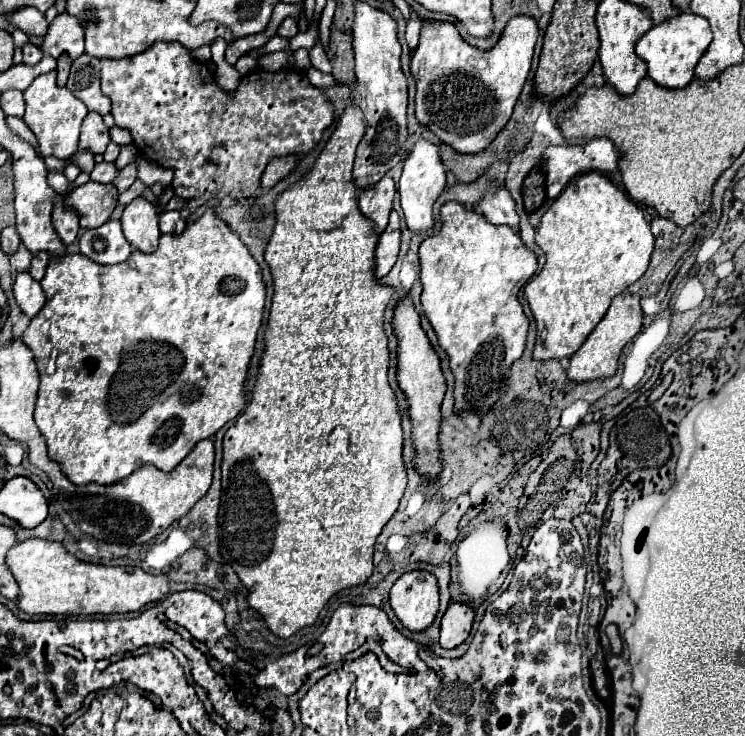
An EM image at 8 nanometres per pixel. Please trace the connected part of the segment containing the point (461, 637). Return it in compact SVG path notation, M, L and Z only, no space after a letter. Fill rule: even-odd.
M450 604L440 626L440 646L442 648L456 648L460 646L472 630L474 608L468 604Z

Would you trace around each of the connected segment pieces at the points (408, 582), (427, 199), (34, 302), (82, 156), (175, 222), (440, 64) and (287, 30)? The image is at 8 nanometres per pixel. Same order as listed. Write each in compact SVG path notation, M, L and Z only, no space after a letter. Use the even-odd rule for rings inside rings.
M416 570L400 576L390 590L390 606L410 632L426 630L438 614L438 582L430 572Z
M426 140L416 142L412 154L404 162L404 172L398 182L398 192L402 200L402 210L406 216L406 226L410 232L426 232L432 230L436 220L434 220L434 202L446 188L446 170L444 164L440 164L440 154L438 148Z
M20 272L16 276L16 282L14 282L14 298L16 298L16 304L20 306L22 314L26 314L30 320L46 304L46 296L44 296L44 292L40 288L40 282L32 280L32 276L28 272Z
M76 152L74 154L74 164L82 168L82 172L90 174L94 168L94 156L90 152Z
M164 212L160 216L160 232L162 234L182 234L186 228L186 220L180 212Z
M516 16L506 24L498 44L484 52L462 40L454 24L426 22L410 64L416 80L418 124L426 126L458 154L482 152L512 116L514 104L532 66L536 38L536 20Z
M286 18L286 20L278 26L278 34L280 34L282 38L290 39L296 32L298 32L298 24L296 24L294 18Z

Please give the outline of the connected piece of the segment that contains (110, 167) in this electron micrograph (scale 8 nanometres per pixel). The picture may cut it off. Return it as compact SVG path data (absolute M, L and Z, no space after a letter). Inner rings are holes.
M102 162L102 164L96 164L96 168L94 168L94 172L90 174L90 178L92 178L92 180L96 180L96 182L110 184L110 182L116 178L116 174L118 174L118 170L116 170L116 166L114 166L114 164Z

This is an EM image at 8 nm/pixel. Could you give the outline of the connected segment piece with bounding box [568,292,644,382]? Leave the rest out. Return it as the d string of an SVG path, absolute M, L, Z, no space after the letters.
M618 294L606 316L600 320L600 324L592 330L592 334L586 338L586 342L580 346L580 350L570 358L568 366L568 378L574 382L586 382L586 380L596 380L596 378L608 378L618 370L618 360L628 342L634 340L634 336L642 328L642 308L640 308L640 296L638 294Z

